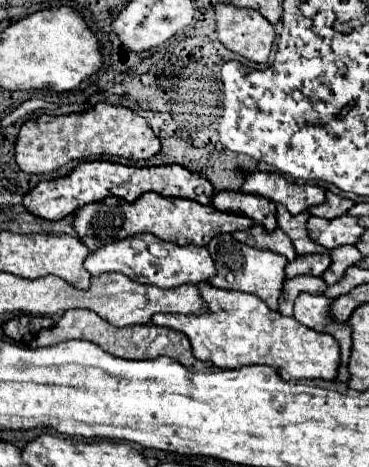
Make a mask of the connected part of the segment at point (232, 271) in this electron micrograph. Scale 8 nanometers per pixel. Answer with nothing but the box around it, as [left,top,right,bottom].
[206,235,288,311]

